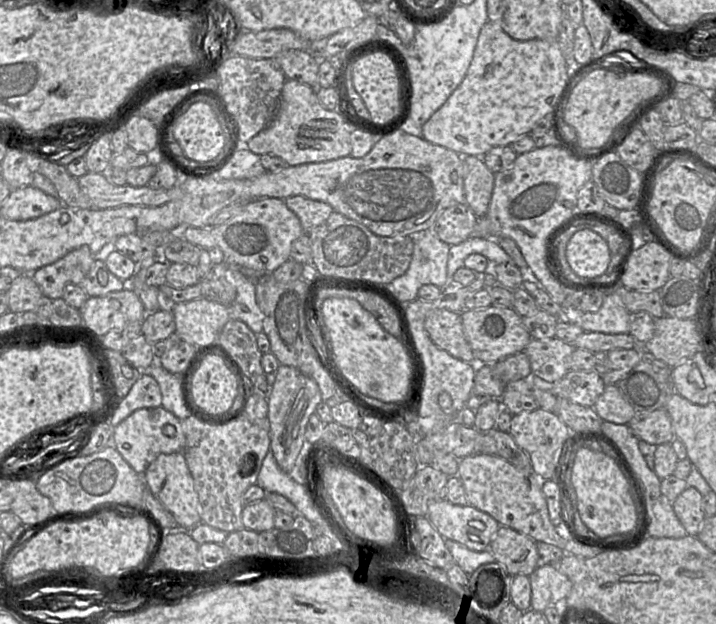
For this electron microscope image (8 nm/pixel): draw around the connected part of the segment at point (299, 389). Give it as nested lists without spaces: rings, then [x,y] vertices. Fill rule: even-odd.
[[[279,365],[272,392],[268,398],[268,421],[270,450],[278,466],[289,473],[297,457],[306,444],[305,430],[310,416],[316,412],[316,407],[322,402],[322,396],[317,383],[292,366]]]

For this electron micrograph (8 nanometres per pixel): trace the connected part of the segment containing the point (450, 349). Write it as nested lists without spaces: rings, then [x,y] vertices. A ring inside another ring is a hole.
[[[446,309],[432,310],[425,319],[425,329],[430,339],[440,349],[461,361],[474,363],[460,313]]]

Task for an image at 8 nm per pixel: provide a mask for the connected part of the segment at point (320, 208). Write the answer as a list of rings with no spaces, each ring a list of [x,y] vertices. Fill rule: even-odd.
[[[296,195],[285,199],[287,207],[299,218],[304,232],[322,224],[334,211],[328,203]]]

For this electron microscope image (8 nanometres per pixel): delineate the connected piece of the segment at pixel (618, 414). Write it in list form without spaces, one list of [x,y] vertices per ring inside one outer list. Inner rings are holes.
[[[616,384],[605,386],[593,408],[603,421],[615,424],[628,424],[635,415],[635,410],[623,398]]]

